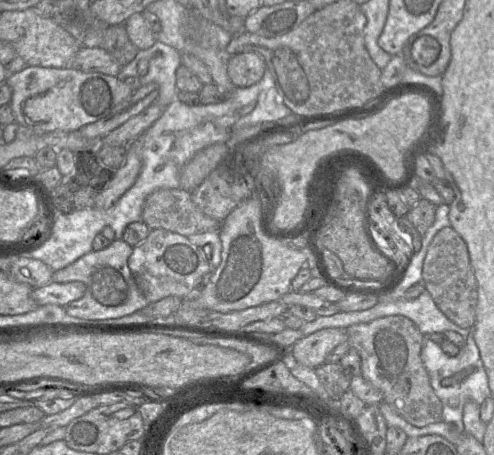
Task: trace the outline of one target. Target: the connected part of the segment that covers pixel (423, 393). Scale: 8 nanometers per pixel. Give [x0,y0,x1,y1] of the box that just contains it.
[347,315,443,427]

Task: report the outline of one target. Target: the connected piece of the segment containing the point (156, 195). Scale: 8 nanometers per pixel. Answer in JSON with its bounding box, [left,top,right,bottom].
[142,188,222,236]

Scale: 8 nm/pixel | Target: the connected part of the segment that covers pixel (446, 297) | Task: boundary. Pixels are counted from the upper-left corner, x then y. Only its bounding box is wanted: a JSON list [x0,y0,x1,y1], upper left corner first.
[422,226,478,328]

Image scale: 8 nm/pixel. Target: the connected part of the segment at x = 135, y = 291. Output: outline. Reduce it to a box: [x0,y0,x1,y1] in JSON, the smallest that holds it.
[52,239,149,320]

